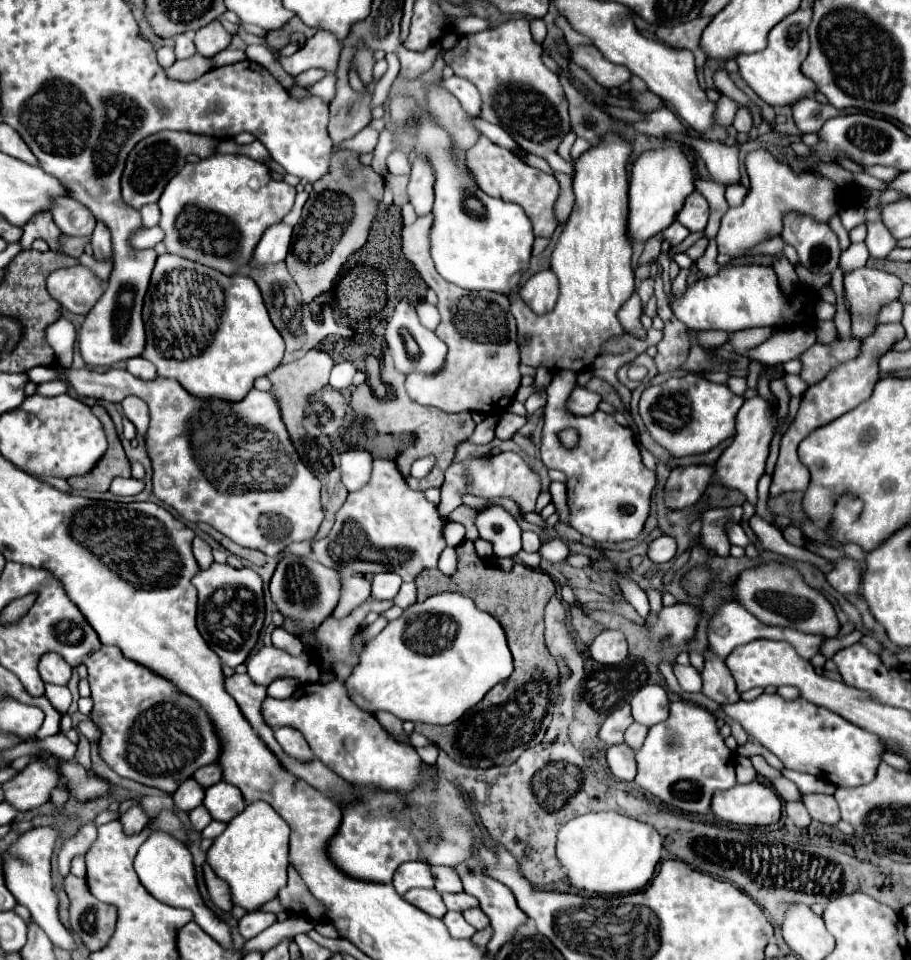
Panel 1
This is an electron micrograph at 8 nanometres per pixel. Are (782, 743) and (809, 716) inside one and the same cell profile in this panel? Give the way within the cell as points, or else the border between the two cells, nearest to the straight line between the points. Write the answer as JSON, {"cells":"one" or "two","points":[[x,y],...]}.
{"cells":"one","points":[[799,729]]}

